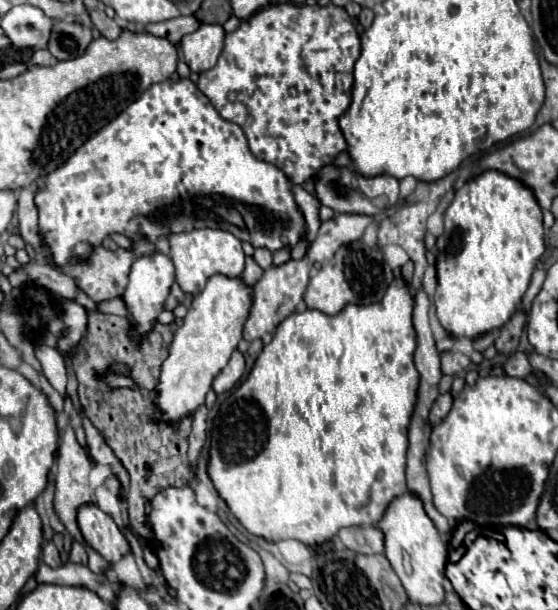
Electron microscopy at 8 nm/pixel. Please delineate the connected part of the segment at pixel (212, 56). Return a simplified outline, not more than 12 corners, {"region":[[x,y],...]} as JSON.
{"region":[[220,24],[180,40],[192,72],[214,68],[224,48]]}

